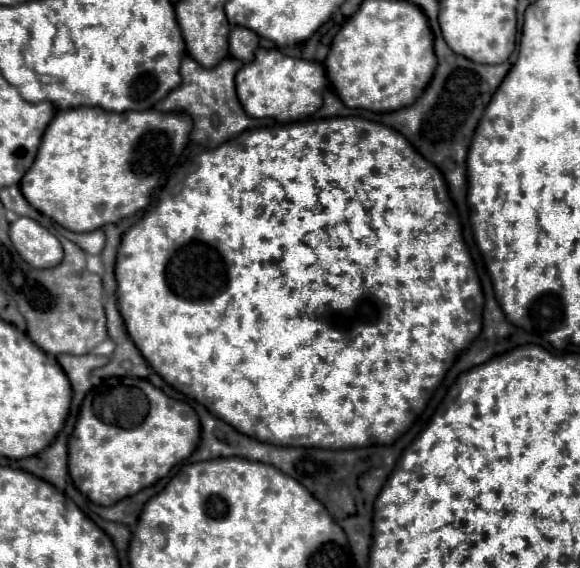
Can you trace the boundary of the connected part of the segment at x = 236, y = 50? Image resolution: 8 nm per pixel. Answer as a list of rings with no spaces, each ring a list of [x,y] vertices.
[[[234,27],[230,33],[230,55],[240,61],[252,61],[258,47],[258,35],[246,27]]]

